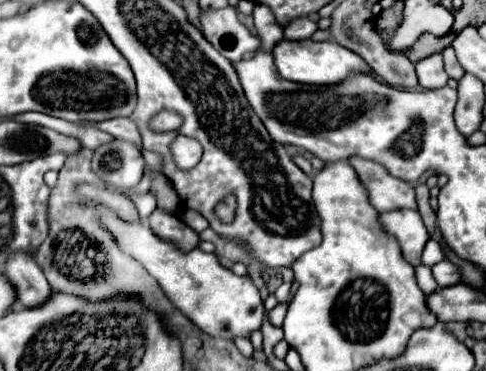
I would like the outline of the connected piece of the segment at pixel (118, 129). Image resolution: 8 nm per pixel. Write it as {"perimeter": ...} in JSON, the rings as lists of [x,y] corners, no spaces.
{"perimeter":[[[127,117],[114,118],[96,123],[95,126],[104,132],[111,134],[115,138],[120,138],[142,148],[142,138],[135,123]]]}

